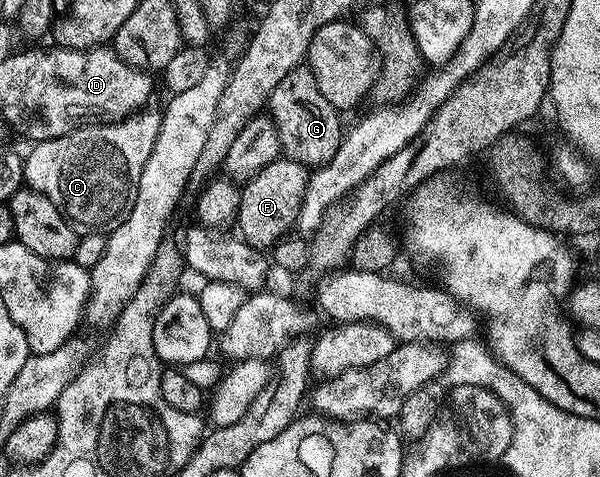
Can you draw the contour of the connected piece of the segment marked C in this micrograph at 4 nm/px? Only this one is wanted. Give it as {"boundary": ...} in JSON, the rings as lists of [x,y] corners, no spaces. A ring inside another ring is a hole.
{"boundary":[[[138,110],[124,120],[78,126],[54,140],[38,140],[24,157],[24,183],[47,194],[82,233],[108,234],[131,214],[139,178],[155,146],[161,126],[160,111]]]}

